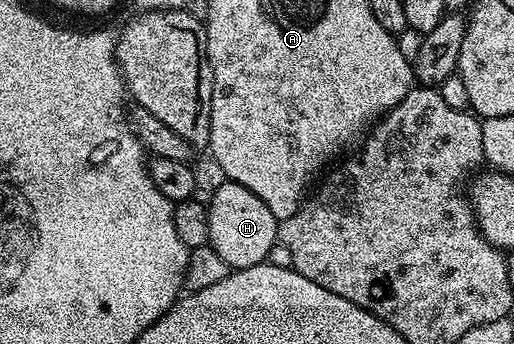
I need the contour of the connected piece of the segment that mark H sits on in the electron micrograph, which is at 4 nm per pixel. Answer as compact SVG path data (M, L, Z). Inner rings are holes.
M223 182L212 192L212 201L207 201L208 243L229 269L249 268L267 261L270 248L278 242L278 222L270 214L270 206L258 198L246 186Z

